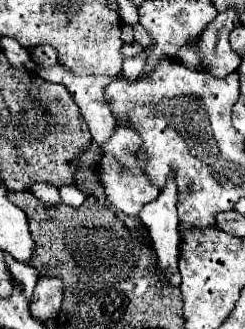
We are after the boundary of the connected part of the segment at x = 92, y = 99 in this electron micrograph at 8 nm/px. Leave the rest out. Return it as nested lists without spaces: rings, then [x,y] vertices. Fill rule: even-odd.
[[[59,63],[53,67],[39,67],[39,77],[43,77],[49,83],[61,83],[69,89],[75,103],[81,109],[81,115],[85,117],[89,131],[93,135],[93,141],[101,147],[101,143],[107,143],[109,135],[115,129],[113,115],[109,105],[105,103],[103,89],[111,83],[109,77],[75,77],[73,73],[65,71]]]

